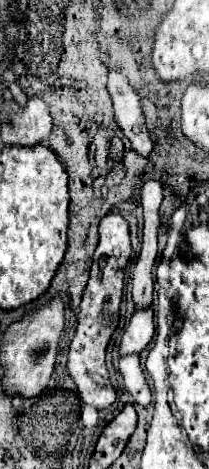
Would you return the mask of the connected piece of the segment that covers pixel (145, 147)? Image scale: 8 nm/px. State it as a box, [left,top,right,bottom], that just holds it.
[108,69,152,155]

